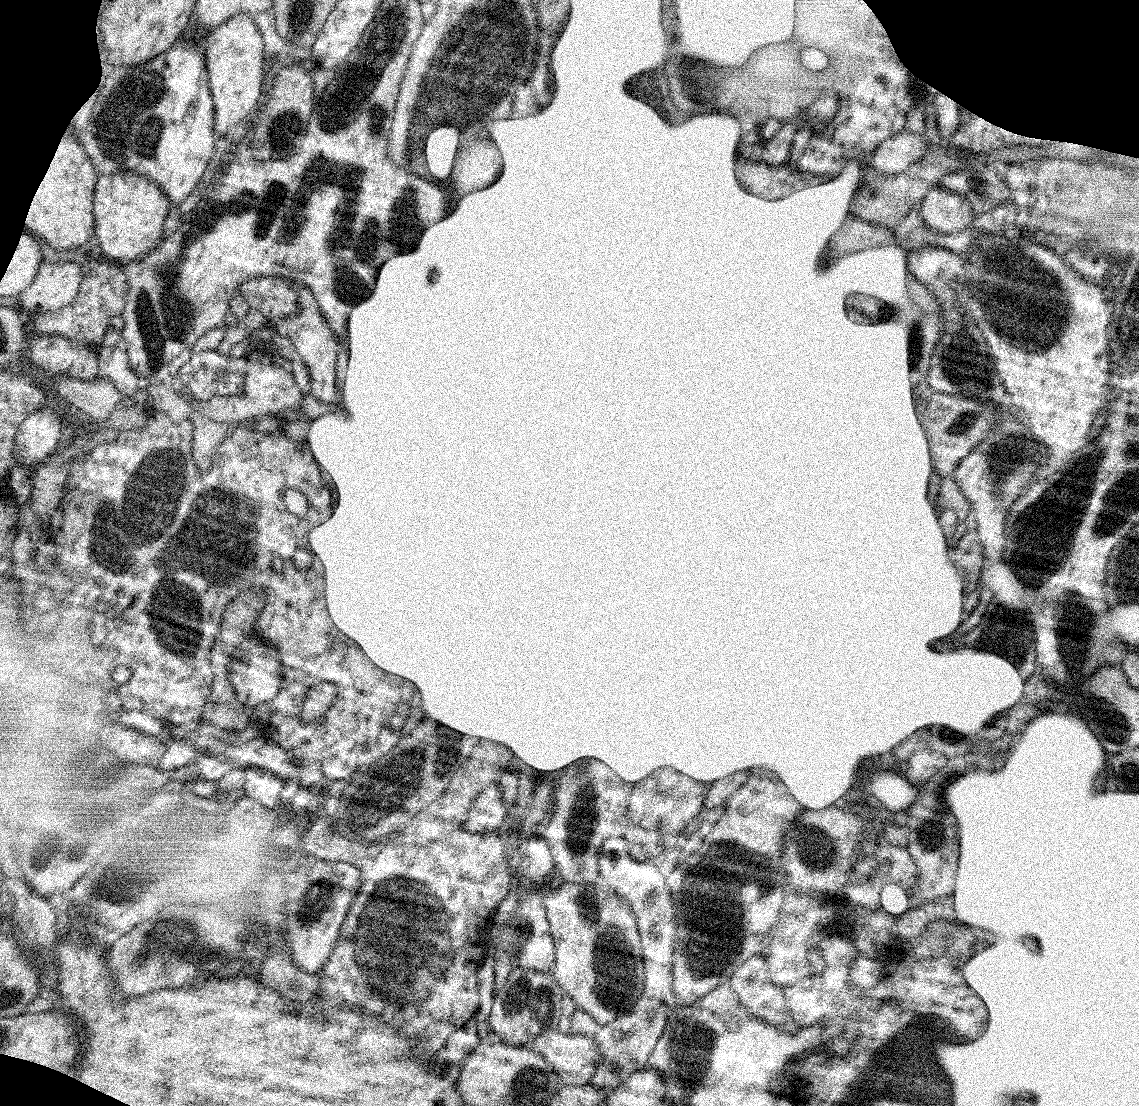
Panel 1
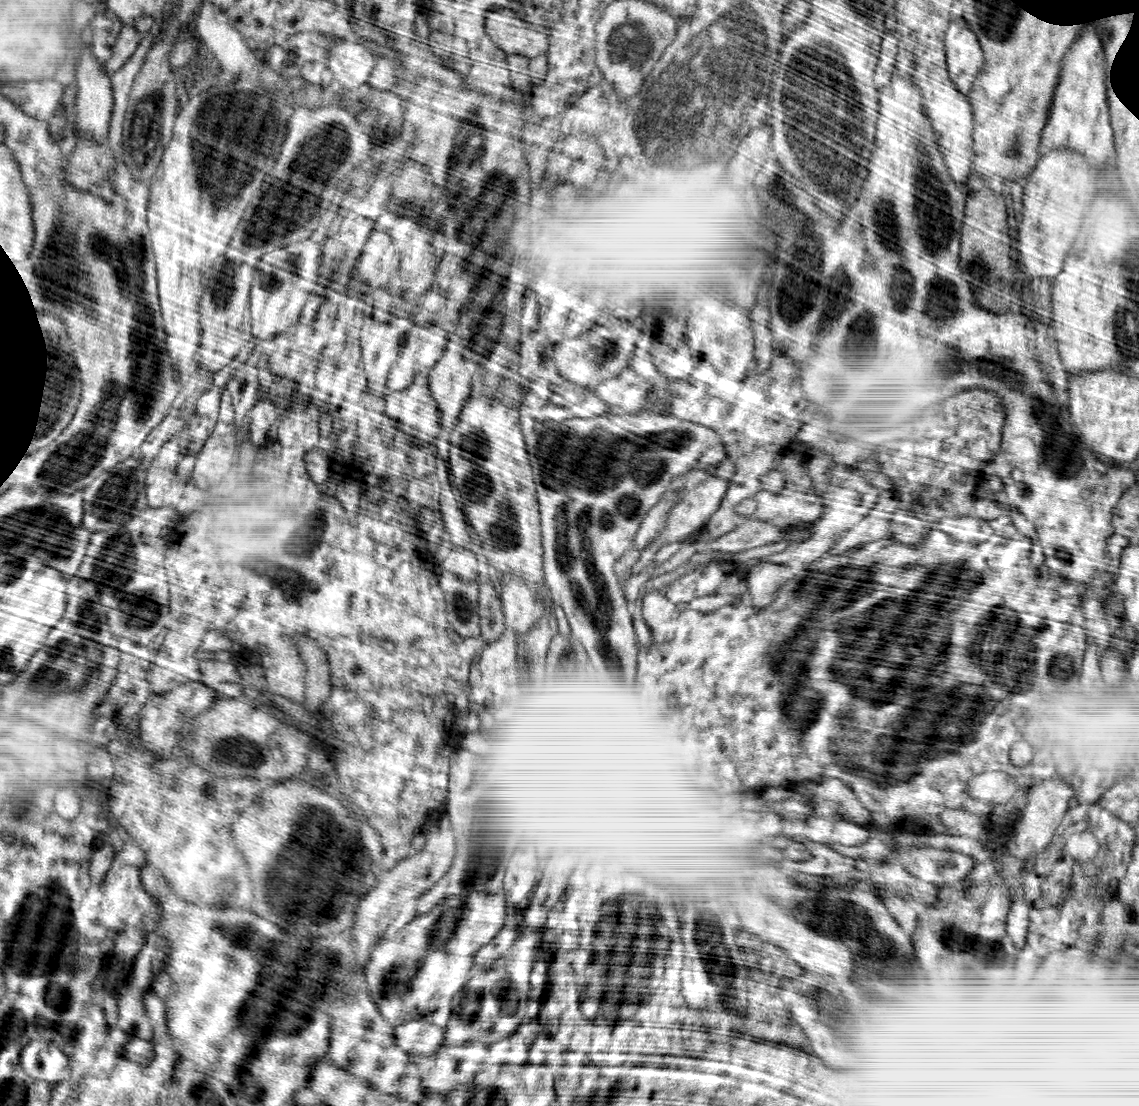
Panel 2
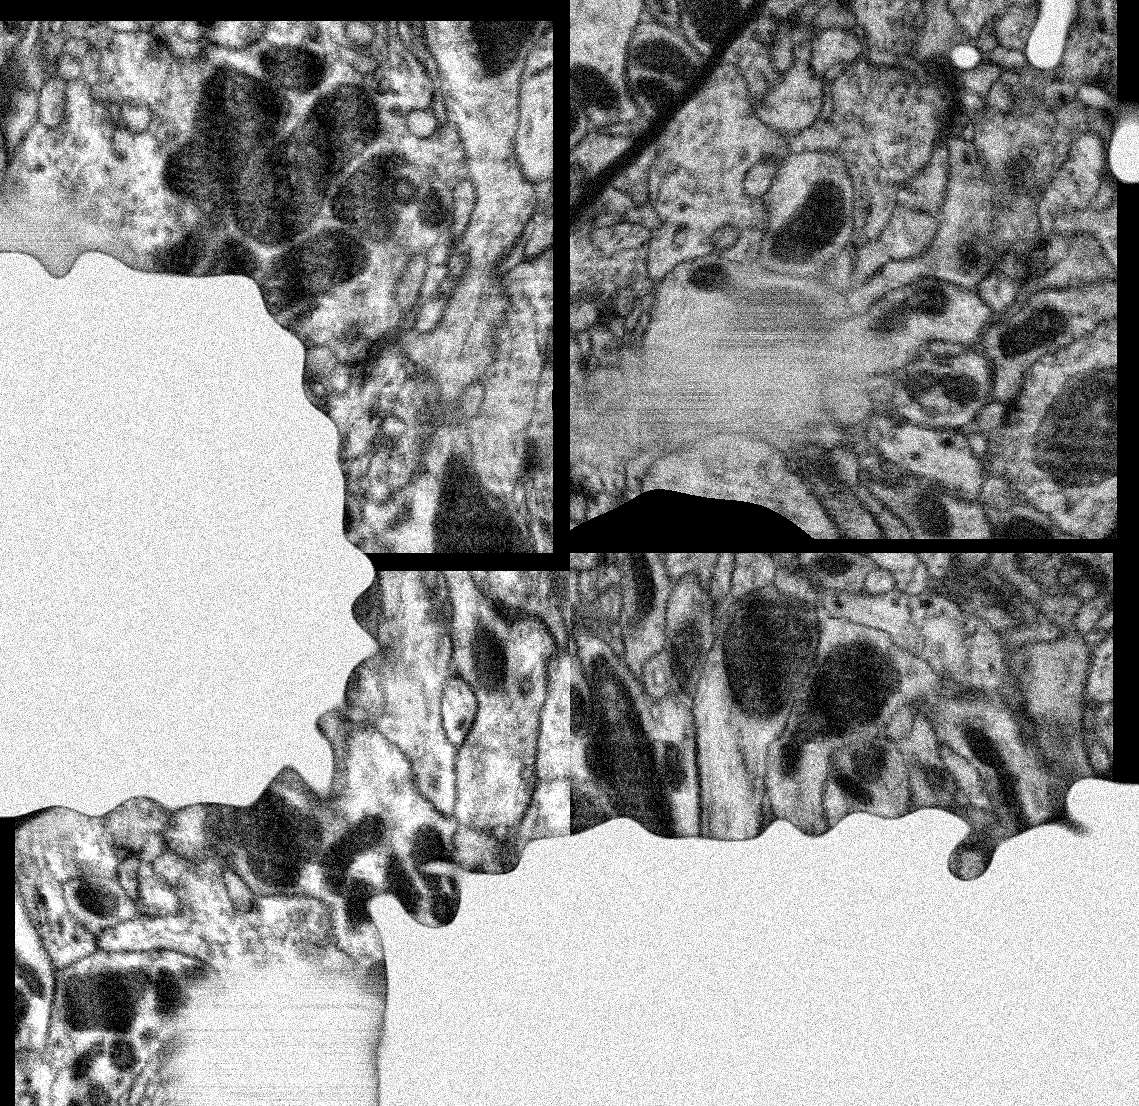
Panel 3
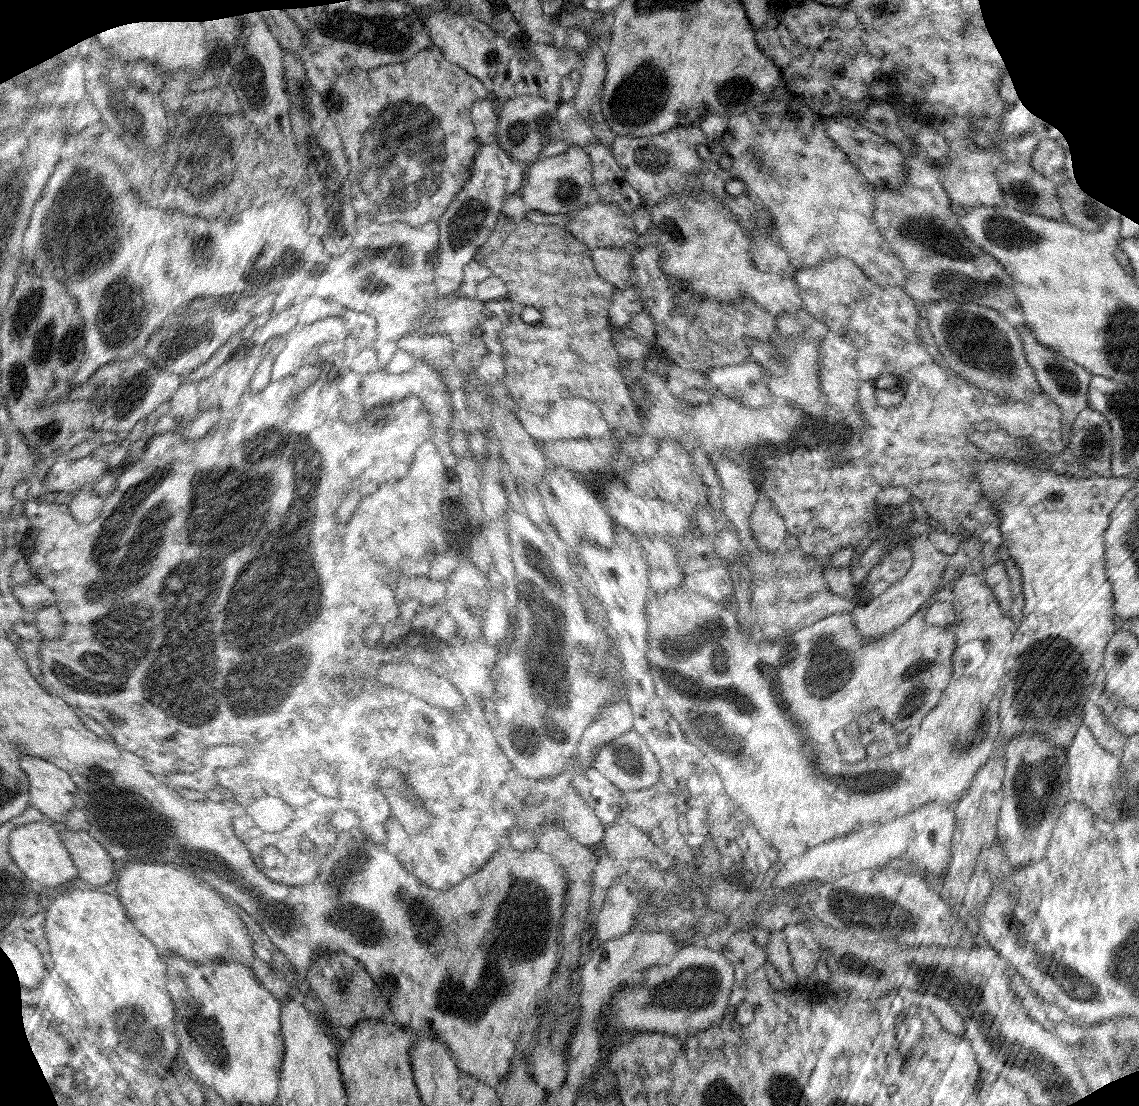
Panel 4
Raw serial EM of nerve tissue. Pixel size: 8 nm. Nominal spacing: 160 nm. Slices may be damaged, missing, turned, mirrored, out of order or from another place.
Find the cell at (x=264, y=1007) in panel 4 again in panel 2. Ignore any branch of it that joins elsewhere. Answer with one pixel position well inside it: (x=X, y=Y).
(x=1121, y=301)

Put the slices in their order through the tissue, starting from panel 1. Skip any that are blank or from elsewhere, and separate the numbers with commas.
1, 2, 3, 4

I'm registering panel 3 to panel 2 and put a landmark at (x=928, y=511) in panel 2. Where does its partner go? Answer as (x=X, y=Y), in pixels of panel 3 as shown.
(x=335, y=27)

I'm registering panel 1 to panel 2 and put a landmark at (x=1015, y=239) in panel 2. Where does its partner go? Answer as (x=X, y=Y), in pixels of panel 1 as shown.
(x=267, y=95)

